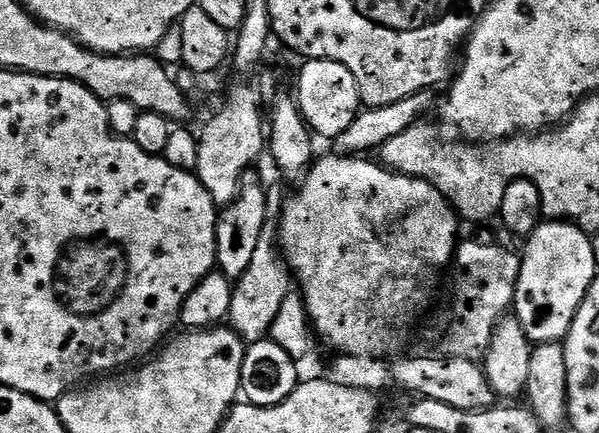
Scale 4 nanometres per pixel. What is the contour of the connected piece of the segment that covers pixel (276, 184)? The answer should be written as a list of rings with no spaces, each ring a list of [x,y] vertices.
[[[265,148],[254,163],[254,168],[264,185],[267,196],[266,216],[264,217],[262,235],[258,238],[257,249],[253,259],[243,276],[235,281],[231,296],[231,310],[228,322],[247,343],[261,342],[265,339],[271,324],[280,308],[284,296],[292,290],[292,276],[287,265],[278,253],[279,219],[286,201],[286,193],[282,186],[284,177],[271,149]]]

